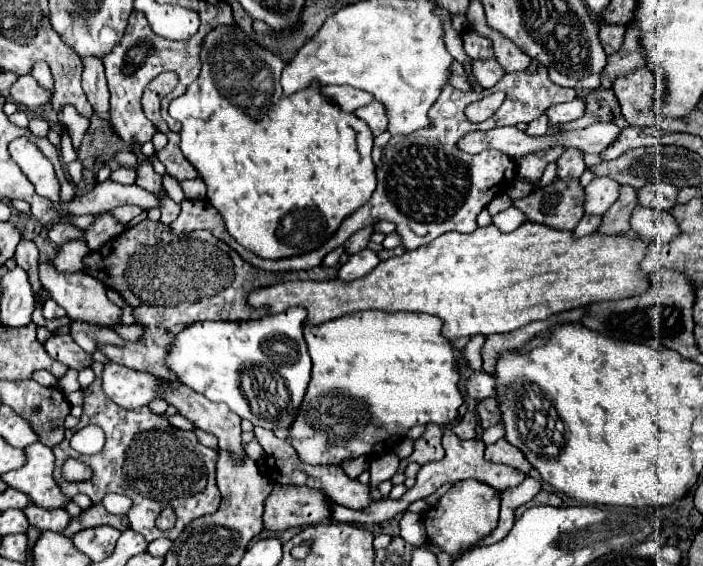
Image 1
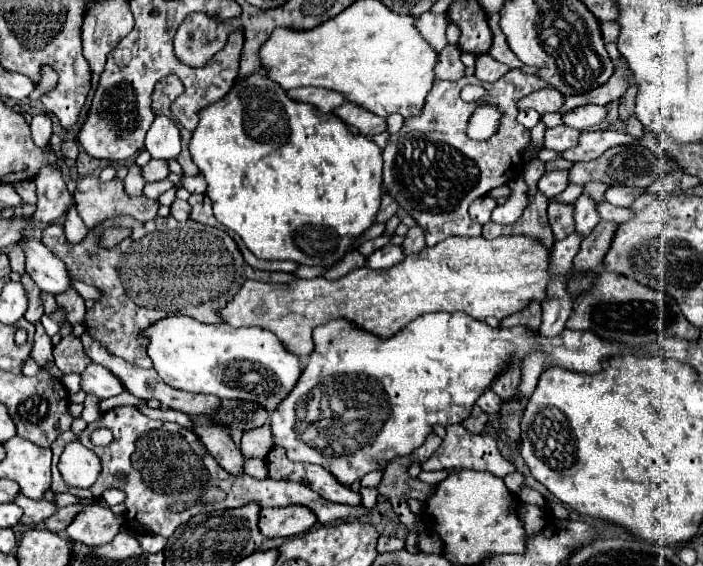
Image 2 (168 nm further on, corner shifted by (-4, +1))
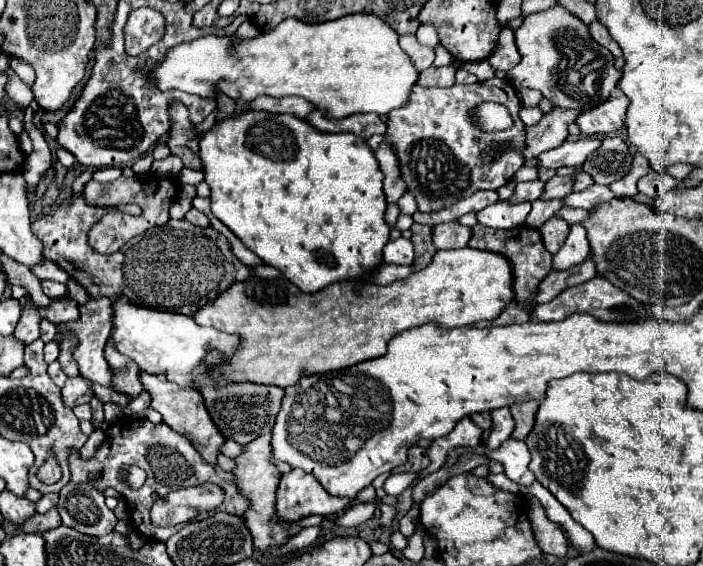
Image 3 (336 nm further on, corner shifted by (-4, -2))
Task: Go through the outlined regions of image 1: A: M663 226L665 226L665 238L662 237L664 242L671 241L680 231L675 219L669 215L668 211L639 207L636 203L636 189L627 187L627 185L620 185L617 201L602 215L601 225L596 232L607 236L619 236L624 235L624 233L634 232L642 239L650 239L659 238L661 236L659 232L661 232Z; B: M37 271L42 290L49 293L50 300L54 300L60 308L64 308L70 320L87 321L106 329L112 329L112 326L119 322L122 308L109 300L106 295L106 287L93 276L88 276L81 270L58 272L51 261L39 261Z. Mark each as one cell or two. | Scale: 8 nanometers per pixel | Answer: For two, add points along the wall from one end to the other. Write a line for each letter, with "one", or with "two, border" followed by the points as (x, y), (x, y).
A: two, border (638, 205), (631, 211), (627, 221), (631, 231)
B: one

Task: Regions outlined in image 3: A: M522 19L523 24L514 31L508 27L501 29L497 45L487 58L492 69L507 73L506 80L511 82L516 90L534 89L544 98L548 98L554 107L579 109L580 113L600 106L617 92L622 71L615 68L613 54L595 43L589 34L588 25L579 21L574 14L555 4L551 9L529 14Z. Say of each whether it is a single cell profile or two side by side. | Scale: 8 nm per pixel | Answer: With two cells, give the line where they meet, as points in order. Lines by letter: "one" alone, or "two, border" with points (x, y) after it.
A: two, border (514, 31), (515, 44), (520, 60), (506, 72)

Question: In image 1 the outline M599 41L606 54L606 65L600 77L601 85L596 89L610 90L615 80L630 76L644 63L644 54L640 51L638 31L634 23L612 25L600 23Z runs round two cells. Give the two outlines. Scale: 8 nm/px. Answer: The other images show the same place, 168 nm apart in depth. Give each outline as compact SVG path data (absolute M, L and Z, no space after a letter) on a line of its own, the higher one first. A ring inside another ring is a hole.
M600 23L599 41L603 46L606 55L613 55L621 44L626 34L626 25L612 25Z
M634 23L626 25L626 34L623 44L613 55L606 55L606 65L600 77L601 85L596 89L610 90L615 80L624 76L630 76L635 70L641 68L644 63L644 54L640 51L638 31Z

